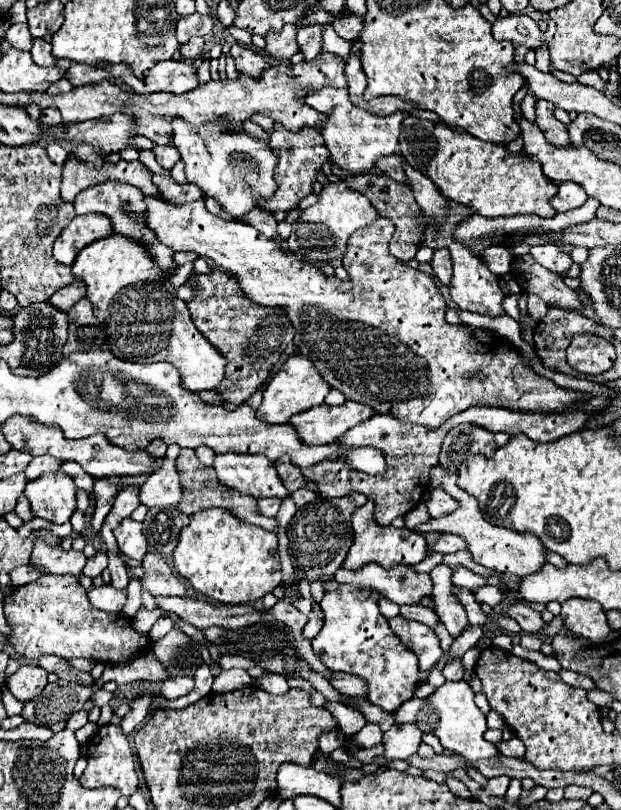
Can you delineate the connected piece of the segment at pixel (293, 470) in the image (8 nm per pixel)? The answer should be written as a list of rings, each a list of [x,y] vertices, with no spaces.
[[[280,457],[274,465],[276,465],[276,471],[278,471],[284,487],[286,487],[290,493],[300,489],[300,487],[308,487],[308,489],[312,489],[312,491],[318,489],[318,485],[312,483],[312,481],[308,481],[308,479],[302,475],[302,471],[300,471],[288,457]]]

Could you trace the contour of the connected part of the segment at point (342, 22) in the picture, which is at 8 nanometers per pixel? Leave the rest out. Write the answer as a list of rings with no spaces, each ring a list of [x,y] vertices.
[[[338,15],[334,19],[334,31],[346,39],[346,41],[356,41],[360,37],[360,31],[362,31],[362,23],[364,19],[362,17],[354,17],[354,15]]]

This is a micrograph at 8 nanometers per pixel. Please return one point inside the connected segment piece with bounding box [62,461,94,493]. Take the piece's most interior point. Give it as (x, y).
(83, 480)

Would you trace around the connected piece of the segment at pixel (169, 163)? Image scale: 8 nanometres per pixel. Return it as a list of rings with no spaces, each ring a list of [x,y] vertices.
[[[154,145],[154,155],[156,155],[156,161],[160,163],[160,167],[164,169],[172,169],[176,161],[180,161],[180,153],[174,145]]]

